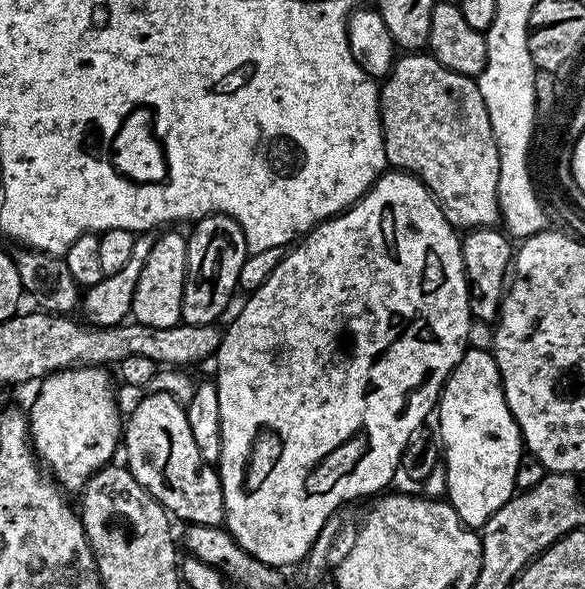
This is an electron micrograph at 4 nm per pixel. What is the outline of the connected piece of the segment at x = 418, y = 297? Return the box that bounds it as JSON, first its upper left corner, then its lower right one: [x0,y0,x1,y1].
[216,171,472,567]

